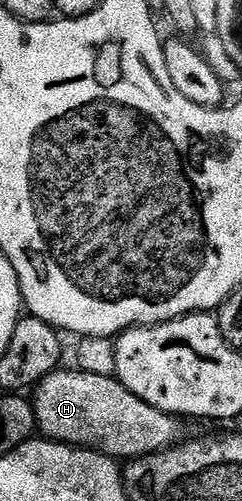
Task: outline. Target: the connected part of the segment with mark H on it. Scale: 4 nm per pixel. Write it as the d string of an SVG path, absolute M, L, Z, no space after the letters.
M61 368L43 378L34 388L35 394L39 433L64 446L83 446L108 458L131 460L175 446L181 437L181 423L173 415L146 404L146 400L138 400L115 376Z

